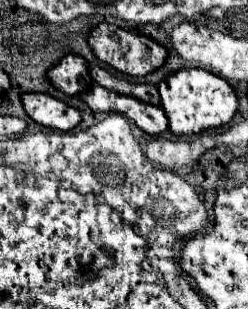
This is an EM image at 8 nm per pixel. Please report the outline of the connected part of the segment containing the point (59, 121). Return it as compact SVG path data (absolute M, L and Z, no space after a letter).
M22 93L20 101L26 115L38 125L52 127L58 131L70 131L80 123L80 111L68 107L66 103L44 95L44 93Z

